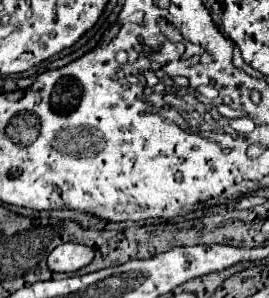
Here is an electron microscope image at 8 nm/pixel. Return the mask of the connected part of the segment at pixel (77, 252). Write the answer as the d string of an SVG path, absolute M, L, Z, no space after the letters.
M62 244L48 256L48 268L52 272L76 272L94 260L94 252L82 244Z

